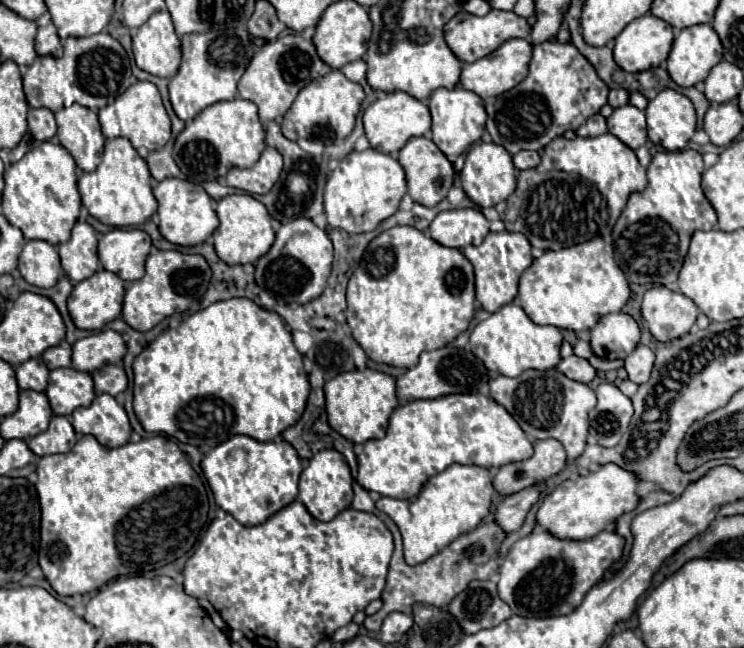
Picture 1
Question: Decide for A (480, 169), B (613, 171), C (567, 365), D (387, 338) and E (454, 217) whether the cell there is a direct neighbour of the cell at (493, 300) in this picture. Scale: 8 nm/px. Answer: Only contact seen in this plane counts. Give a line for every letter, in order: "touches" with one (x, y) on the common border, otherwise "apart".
A: apart
B: touches (522, 234)
C: apart
D: touches (473, 276)
E: touches (477, 244)

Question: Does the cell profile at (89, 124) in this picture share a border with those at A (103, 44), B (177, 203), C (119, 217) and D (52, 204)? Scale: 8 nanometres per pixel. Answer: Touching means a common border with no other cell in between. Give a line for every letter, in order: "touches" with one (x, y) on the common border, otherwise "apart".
A: touches (72, 104)
B: apart
C: touches (100, 159)
D: touches (68, 152)

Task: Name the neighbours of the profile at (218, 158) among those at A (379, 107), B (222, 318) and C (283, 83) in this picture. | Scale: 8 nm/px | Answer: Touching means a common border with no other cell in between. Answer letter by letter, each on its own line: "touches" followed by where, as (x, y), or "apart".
A: apart
B: apart
C: touches (256, 108)

